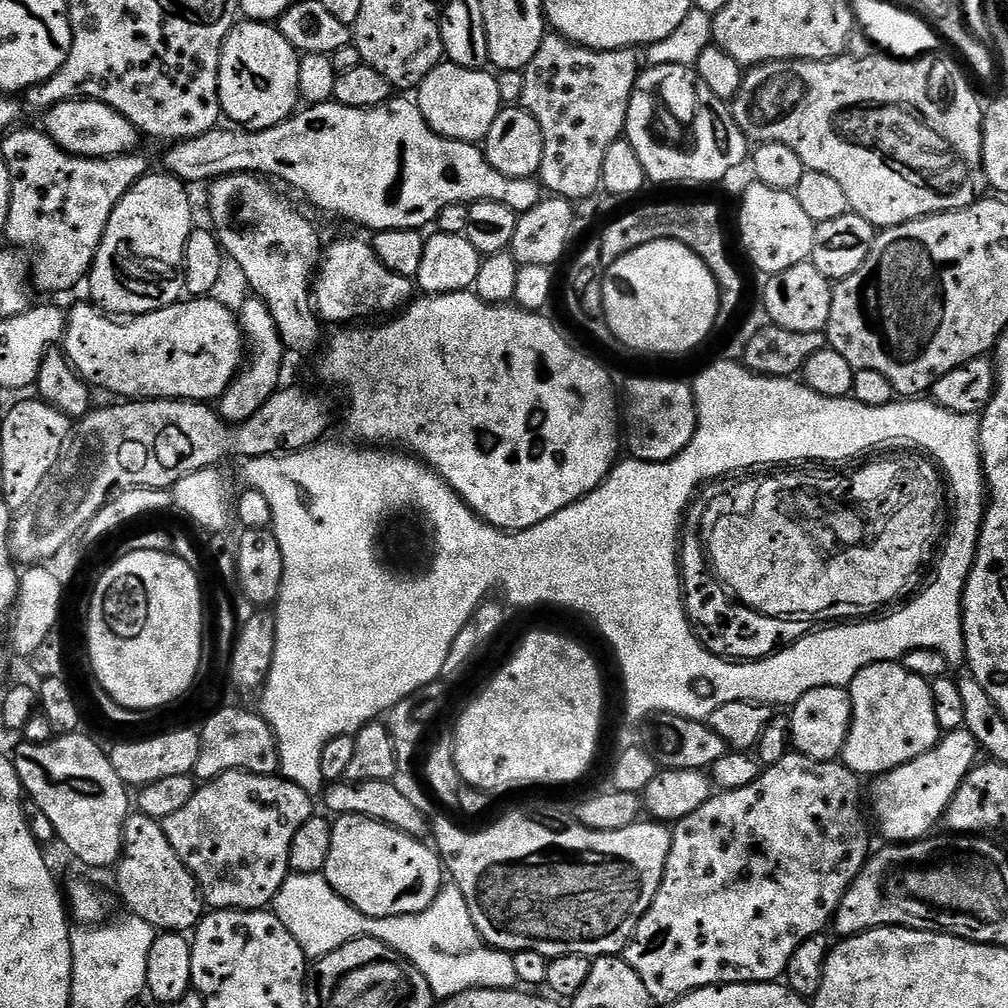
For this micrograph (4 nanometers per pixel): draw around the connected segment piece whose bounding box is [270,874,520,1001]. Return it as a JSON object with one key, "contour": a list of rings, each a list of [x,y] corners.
{"contour":[[[292,874],[284,881],[276,897],[272,899],[270,908],[284,923],[286,930],[290,930],[298,946],[302,946],[305,957],[319,958],[338,950],[338,946],[346,946],[346,942],[354,942],[358,938],[374,938],[390,946],[390,950],[394,950],[412,963],[426,978],[433,997],[441,1001],[449,1000],[451,996],[457,996],[463,992],[470,992],[475,988],[513,990],[520,984],[518,974],[514,974],[513,953],[493,948],[480,937],[479,930],[474,926],[474,918],[470,918],[470,906],[466,906],[466,898],[462,898],[462,890],[458,890],[458,886],[451,882],[445,883],[434,898],[434,902],[426,910],[418,914],[391,916],[379,920],[362,914],[357,908],[350,906],[346,898],[342,898],[332,889],[330,882],[323,874]]]}

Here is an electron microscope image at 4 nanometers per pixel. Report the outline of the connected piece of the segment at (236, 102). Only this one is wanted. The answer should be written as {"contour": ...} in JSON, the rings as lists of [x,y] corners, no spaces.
{"contour":[[[245,19],[237,23],[226,38],[220,52],[220,111],[233,125],[249,132],[261,132],[290,119],[297,111],[300,99],[300,56],[296,48],[280,33],[279,27],[268,22]]]}

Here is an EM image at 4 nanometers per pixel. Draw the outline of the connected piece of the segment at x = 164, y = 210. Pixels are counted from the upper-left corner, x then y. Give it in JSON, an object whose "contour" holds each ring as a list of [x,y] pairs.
{"contour":[[[149,174],[137,180],[135,186],[124,195],[122,202],[114,206],[114,214],[110,214],[108,229],[92,263],[92,270],[86,277],[86,288],[92,291],[91,303],[113,317],[145,316],[148,312],[169,308],[185,295],[184,255],[186,242],[194,227],[192,200],[188,197],[189,189],[185,181],[171,174],[163,175]]]}

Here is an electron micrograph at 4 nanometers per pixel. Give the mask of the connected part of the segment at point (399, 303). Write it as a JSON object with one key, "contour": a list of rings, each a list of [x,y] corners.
{"contour":[[[342,238],[327,245],[314,278],[314,303],[325,323],[350,324],[377,313],[391,315],[407,307],[415,292],[415,283],[409,277],[389,271],[374,253],[371,243],[358,238]]]}

